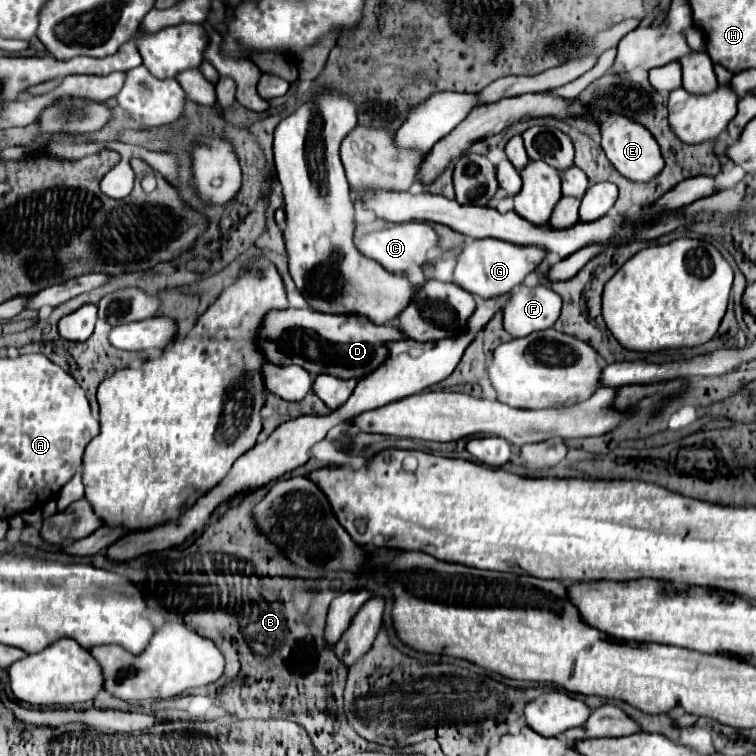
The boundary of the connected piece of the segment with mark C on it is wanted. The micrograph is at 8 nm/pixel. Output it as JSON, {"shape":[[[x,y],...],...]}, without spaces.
{"shape":[[[403,222],[403,224],[391,224],[389,228],[365,234],[357,238],[355,244],[363,256],[379,262],[387,272],[403,274],[409,266],[413,264],[423,266],[427,262],[427,252],[437,246],[437,234],[425,222]]]}

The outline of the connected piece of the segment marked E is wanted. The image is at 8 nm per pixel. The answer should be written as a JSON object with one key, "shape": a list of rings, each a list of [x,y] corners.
{"shape":[[[599,114],[597,120],[601,124],[603,134],[603,152],[619,174],[623,174],[633,182],[651,182],[661,174],[665,160],[661,156],[659,144],[655,142],[655,138],[647,128],[619,114]]]}

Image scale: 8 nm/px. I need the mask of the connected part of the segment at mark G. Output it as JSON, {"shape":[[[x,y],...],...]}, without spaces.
{"shape":[[[473,238],[463,246],[463,252],[453,272],[453,280],[471,294],[477,294],[481,298],[495,298],[509,294],[515,286],[519,286],[543,258],[545,250],[539,250],[537,246],[517,246],[495,238]]]}

